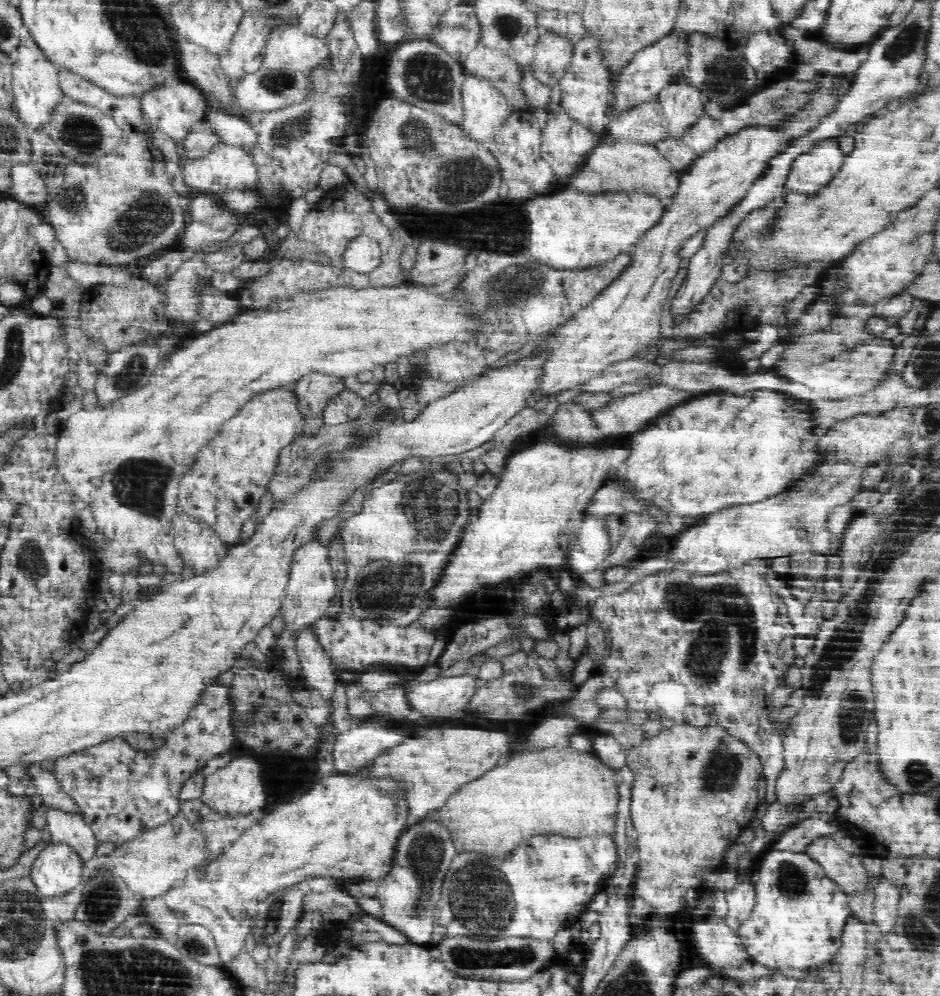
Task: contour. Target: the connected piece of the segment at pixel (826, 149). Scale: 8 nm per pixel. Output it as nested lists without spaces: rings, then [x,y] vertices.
[[[826,138],[812,142],[808,153],[798,154],[790,162],[786,190],[800,190],[806,194],[820,190],[820,186],[830,182],[832,176],[840,170],[844,156],[846,151],[839,139]]]

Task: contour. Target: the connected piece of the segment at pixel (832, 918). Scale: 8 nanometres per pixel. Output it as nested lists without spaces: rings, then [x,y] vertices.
[[[772,849],[762,854],[754,872],[754,906],[750,916],[735,928],[744,941],[751,968],[799,970],[828,962],[843,945],[844,930],[851,916],[852,898],[825,874],[824,867],[811,854]]]

